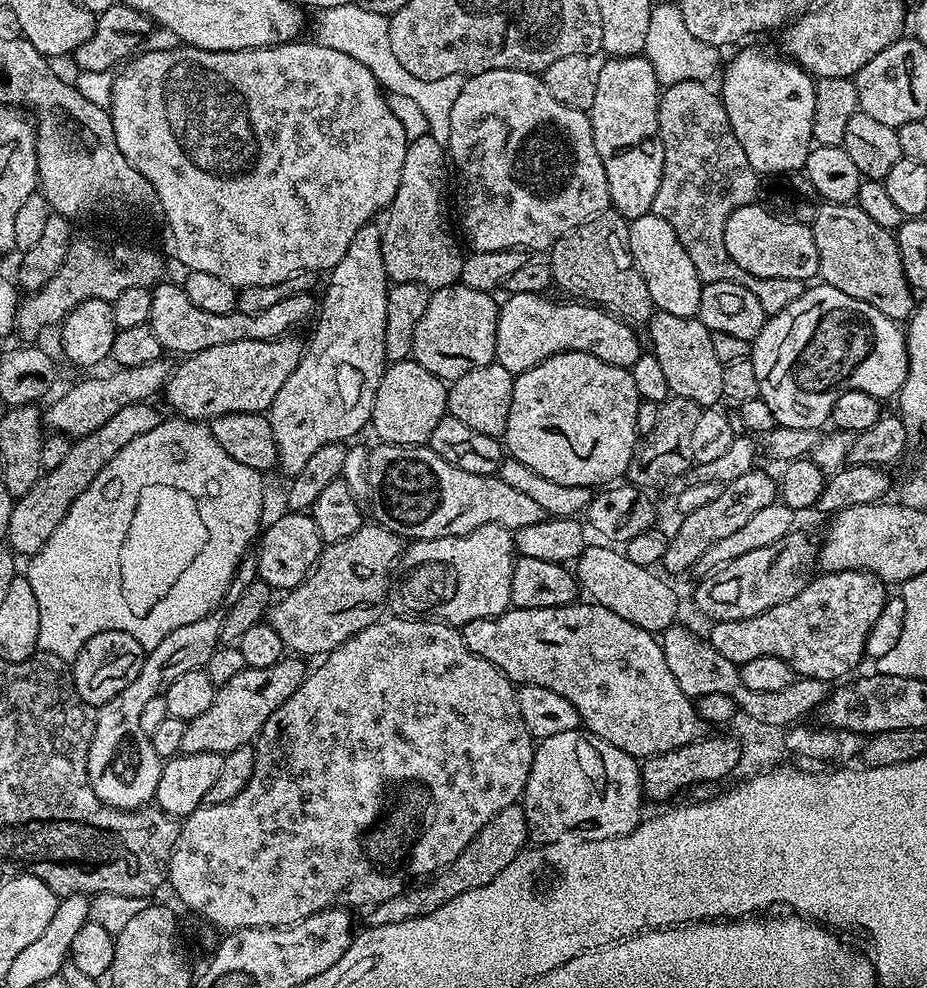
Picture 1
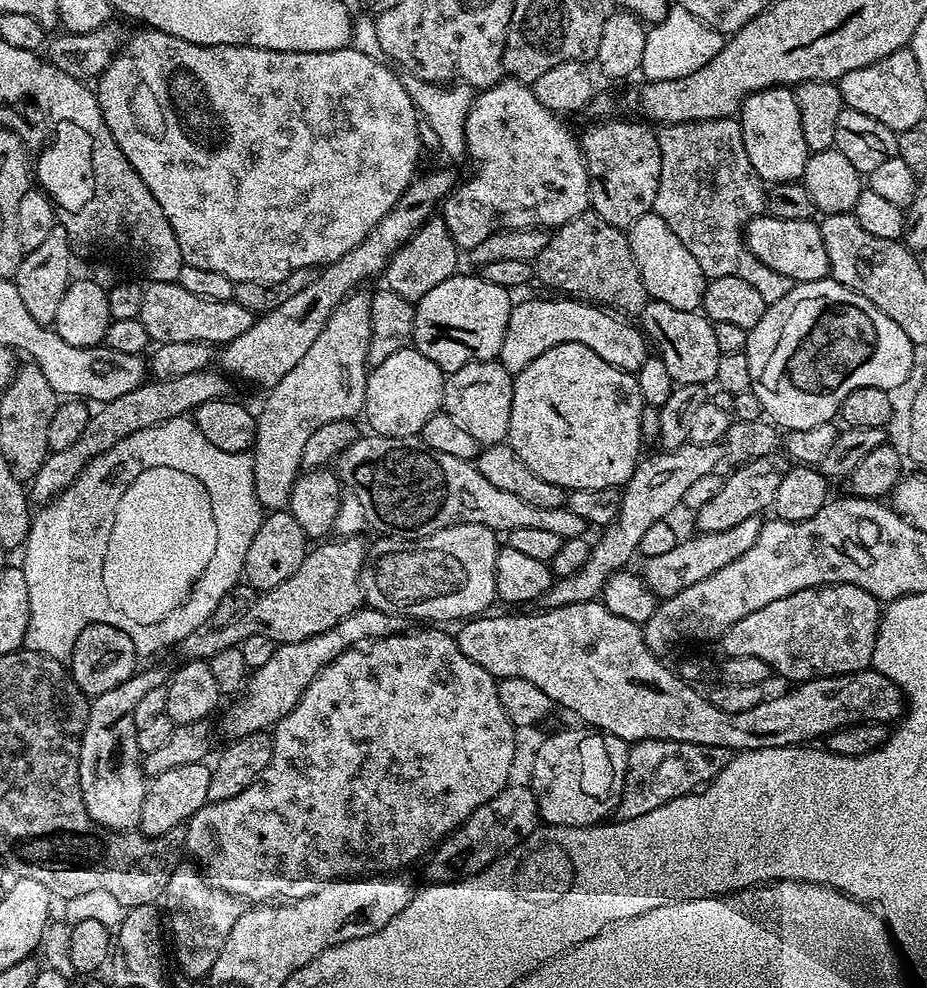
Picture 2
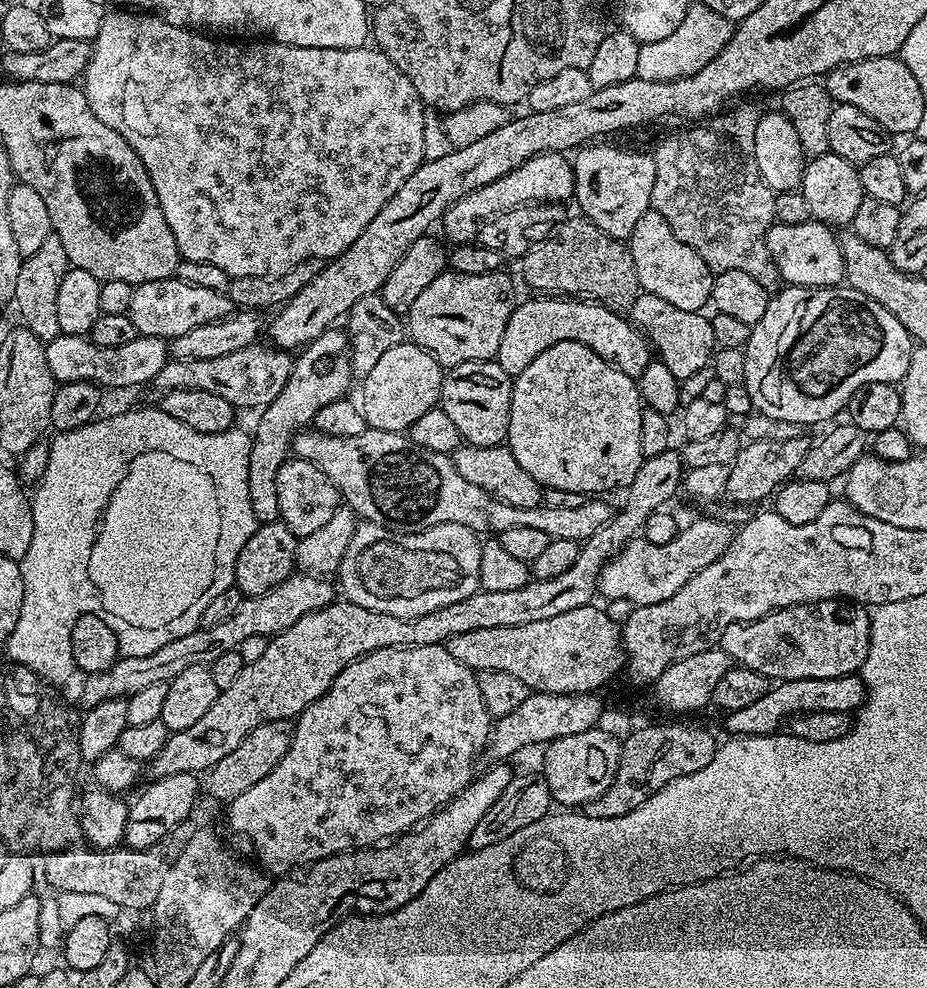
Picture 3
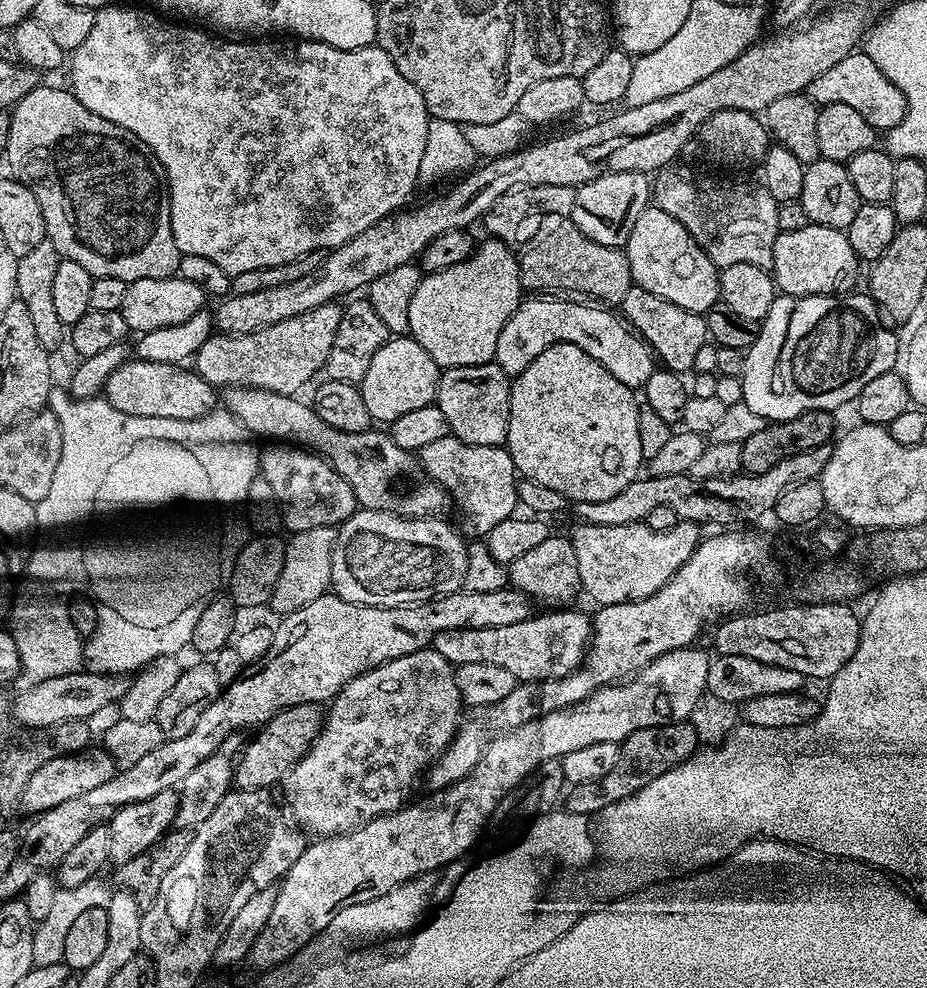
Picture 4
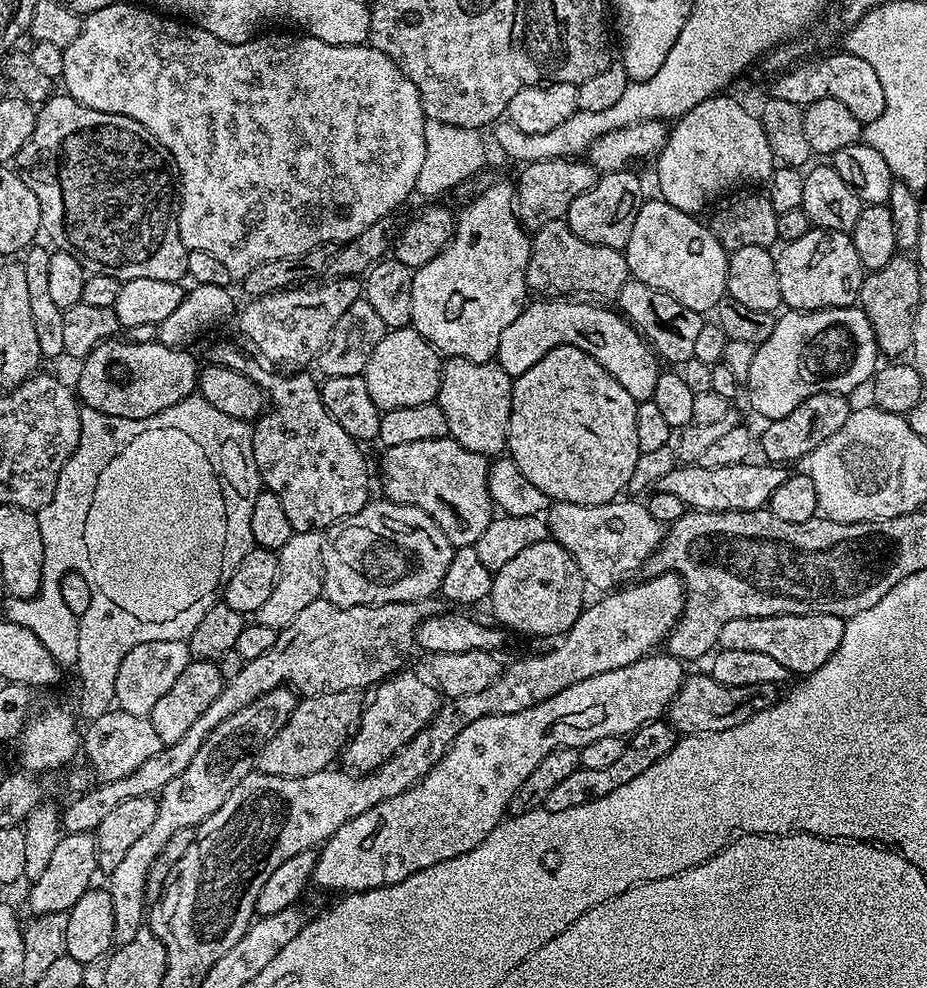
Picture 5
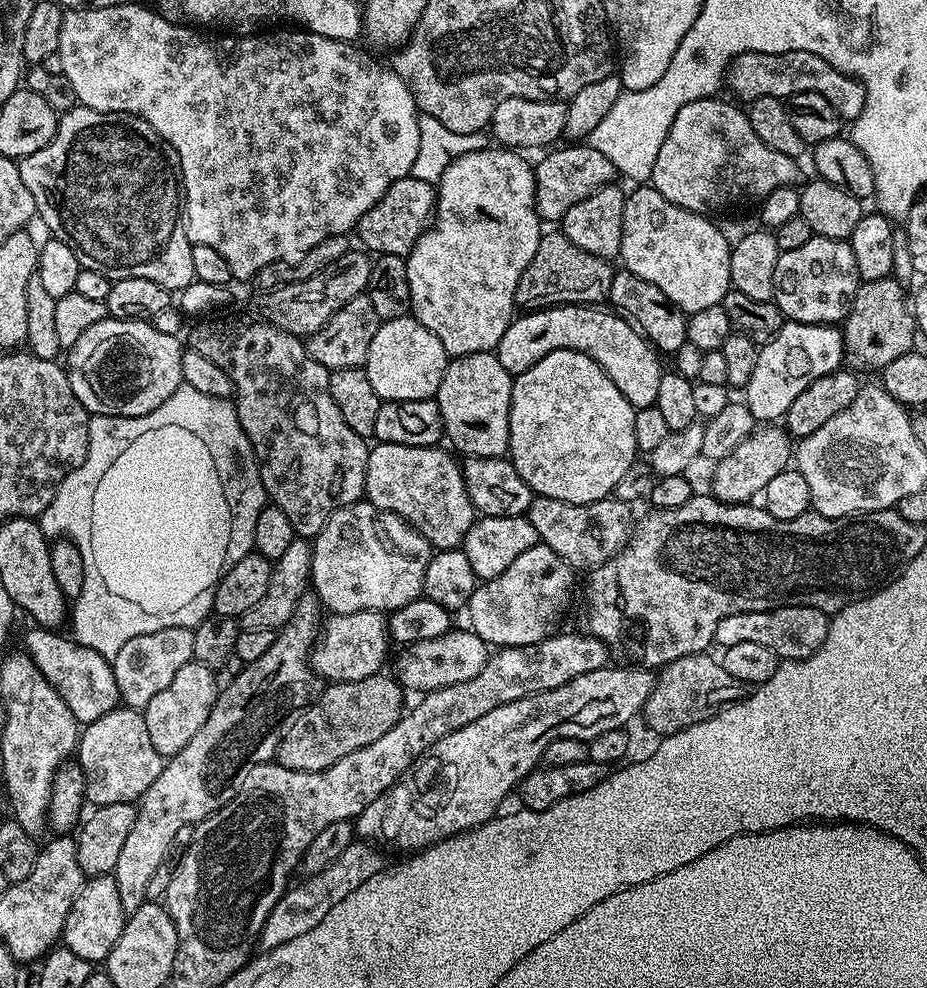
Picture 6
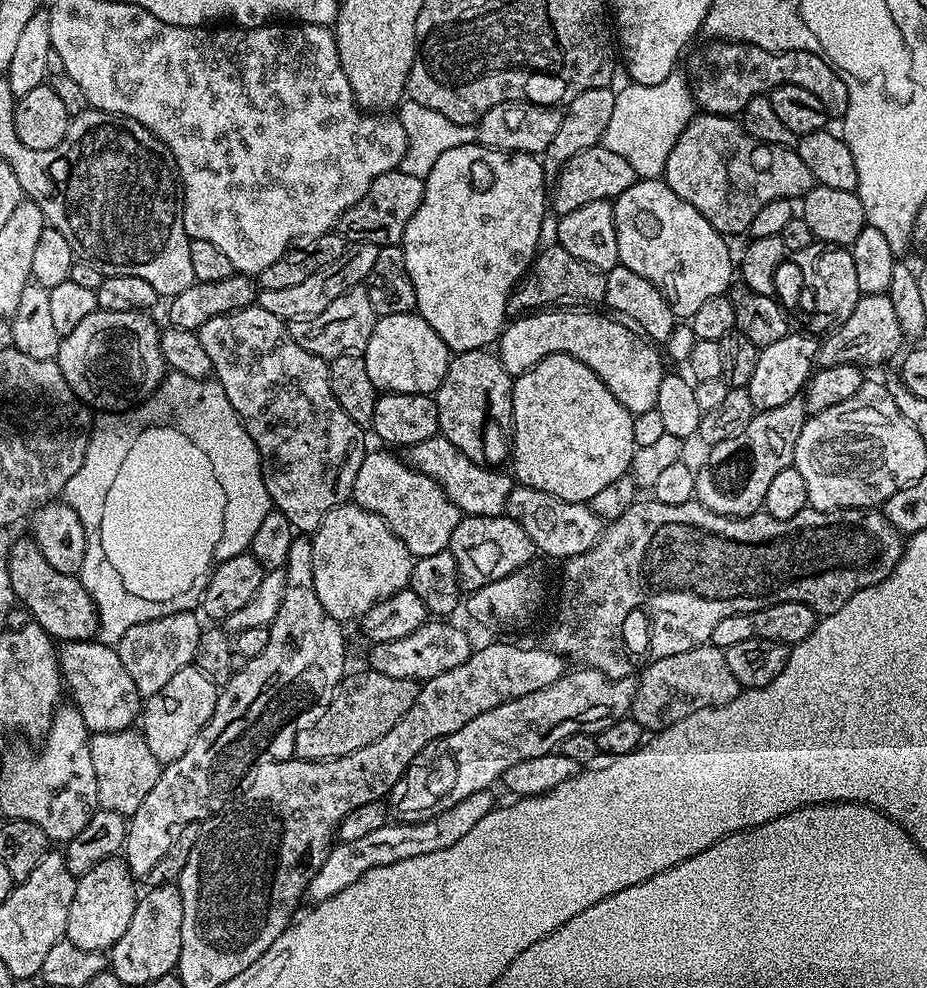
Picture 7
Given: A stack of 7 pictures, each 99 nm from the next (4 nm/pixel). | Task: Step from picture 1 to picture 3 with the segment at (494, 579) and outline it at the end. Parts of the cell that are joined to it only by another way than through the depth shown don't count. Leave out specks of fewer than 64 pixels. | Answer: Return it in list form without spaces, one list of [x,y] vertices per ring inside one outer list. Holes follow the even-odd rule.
[[[360,522],[357,523],[354,536],[350,538],[350,544],[346,546],[346,554],[342,554],[338,588],[343,599],[349,600],[351,604],[366,606],[366,610],[378,610],[398,618],[430,614],[430,610],[450,606],[450,602],[462,602],[462,598],[470,598],[470,594],[480,591],[478,558],[481,543],[477,533],[461,524],[439,524],[421,532],[395,532],[377,524]]]

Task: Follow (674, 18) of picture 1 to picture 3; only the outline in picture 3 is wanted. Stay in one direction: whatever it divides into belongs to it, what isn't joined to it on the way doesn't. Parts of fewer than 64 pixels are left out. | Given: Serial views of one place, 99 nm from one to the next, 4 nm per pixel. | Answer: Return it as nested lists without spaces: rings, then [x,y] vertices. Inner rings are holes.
[[[698,2],[689,3],[686,18],[678,22],[678,30],[674,34],[666,34],[666,38],[658,38],[658,42],[641,44],[638,50],[637,77],[650,82],[666,82],[674,78],[682,78],[690,74],[698,74],[710,58],[714,58],[730,42],[732,37],[733,21],[714,14],[708,6]]]

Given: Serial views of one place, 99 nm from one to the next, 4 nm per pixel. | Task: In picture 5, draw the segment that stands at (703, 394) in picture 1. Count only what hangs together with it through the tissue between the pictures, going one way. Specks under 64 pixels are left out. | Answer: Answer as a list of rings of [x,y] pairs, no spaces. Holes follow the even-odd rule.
[[[631,278],[626,282],[626,286],[622,286],[618,308],[624,319],[648,341],[657,357],[664,362],[669,360],[669,365],[672,366],[686,362],[692,357],[698,333],[706,323],[701,313],[690,310],[690,306],[682,306],[678,298],[654,286],[646,286],[646,282]]]

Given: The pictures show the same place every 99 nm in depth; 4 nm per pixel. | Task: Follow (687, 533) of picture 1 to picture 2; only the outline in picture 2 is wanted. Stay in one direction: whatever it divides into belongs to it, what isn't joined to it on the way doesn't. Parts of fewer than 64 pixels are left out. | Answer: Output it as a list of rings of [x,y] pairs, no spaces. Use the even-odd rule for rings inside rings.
[[[783,455],[767,456],[766,458],[754,458],[749,464],[741,464],[721,483],[718,494],[706,502],[706,506],[695,509],[697,529],[700,532],[718,532],[730,530],[730,526],[738,526],[738,522],[746,522],[746,518],[760,516],[765,510],[771,509],[774,502],[774,494],[778,491],[778,485],[788,473],[790,464]]]

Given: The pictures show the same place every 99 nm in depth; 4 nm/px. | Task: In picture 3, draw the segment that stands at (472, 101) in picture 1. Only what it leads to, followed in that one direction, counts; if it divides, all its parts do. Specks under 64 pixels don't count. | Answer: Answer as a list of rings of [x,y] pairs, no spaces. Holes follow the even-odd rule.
[[[544,152],[540,156],[530,158],[510,174],[466,194],[466,198],[458,198],[454,206],[445,210],[444,217],[438,221],[438,228],[444,231],[443,239],[449,245],[470,244],[477,239],[481,226],[493,219],[496,213],[515,208],[517,204],[568,202],[573,199],[575,190],[576,174],[569,157],[559,152]]]

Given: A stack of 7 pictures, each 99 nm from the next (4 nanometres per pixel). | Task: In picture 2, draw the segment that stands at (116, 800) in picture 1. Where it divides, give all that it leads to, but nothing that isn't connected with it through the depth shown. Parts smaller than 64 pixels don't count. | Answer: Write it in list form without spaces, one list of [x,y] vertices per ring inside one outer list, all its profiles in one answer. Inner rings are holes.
[[[160,668],[137,671],[122,686],[106,690],[89,703],[84,733],[80,739],[80,793],[86,814],[105,830],[127,833],[140,822],[140,811],[146,791],[141,764],[142,753],[136,737],[134,710],[149,690],[163,688],[166,672]]]

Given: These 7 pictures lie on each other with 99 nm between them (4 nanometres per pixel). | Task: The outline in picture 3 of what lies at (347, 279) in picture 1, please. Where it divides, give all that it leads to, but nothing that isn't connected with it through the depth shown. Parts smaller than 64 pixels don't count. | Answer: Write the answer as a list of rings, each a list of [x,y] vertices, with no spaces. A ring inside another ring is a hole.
[[[336,326],[328,328],[306,345],[293,359],[290,378],[286,378],[282,394],[278,394],[278,398],[274,398],[274,402],[270,402],[259,413],[260,421],[256,424],[256,432],[251,433],[248,485],[250,506],[254,510],[254,518],[260,524],[274,524],[279,521],[276,478],[280,467],[289,459],[294,433],[311,425],[314,414],[318,414],[322,406],[345,399],[349,395],[348,387],[354,383],[348,357],[348,333],[341,329],[339,332],[338,329]]]

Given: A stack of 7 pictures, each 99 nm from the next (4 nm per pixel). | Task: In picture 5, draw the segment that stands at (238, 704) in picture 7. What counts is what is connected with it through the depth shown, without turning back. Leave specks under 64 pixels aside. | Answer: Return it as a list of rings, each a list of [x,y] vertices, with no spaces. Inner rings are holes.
[[[288,686],[263,692],[257,700],[242,706],[242,710],[230,714],[224,722],[218,722],[202,746],[198,746],[198,752],[194,758],[190,758],[186,770],[182,770],[178,778],[170,778],[170,782],[166,782],[156,800],[154,824],[147,828],[142,838],[138,838],[138,842],[134,842],[134,846],[130,846],[122,862],[106,876],[106,890],[110,894],[110,902],[114,902],[113,945],[130,942],[130,938],[134,938],[134,934],[145,927],[144,891],[147,875],[166,842],[178,830],[186,827],[195,829],[197,824],[210,818],[210,814],[214,814],[214,810],[218,810],[226,798],[230,798],[230,790],[234,790],[234,786],[238,786],[238,782],[242,782],[242,778],[246,778],[255,769],[256,755],[262,746],[266,746],[266,742],[270,742],[270,738],[274,738],[274,734],[278,734],[278,730],[282,730],[297,703],[297,693]]]

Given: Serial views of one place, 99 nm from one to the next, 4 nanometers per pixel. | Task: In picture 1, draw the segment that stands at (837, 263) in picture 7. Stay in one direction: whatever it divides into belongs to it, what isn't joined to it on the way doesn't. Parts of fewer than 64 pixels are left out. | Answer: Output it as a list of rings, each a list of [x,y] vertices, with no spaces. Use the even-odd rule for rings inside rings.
[[[753,202],[734,210],[734,214],[730,214],[726,222],[724,231],[724,241],[730,258],[734,258],[734,262],[738,262],[742,270],[746,270],[746,274],[754,274],[754,278],[815,281],[819,277],[820,267],[818,246],[814,246],[811,227],[781,216],[767,212],[760,202]]]

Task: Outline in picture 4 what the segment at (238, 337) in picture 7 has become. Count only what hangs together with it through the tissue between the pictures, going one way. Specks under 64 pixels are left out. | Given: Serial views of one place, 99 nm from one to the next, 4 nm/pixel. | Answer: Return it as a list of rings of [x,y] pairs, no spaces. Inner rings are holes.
[[[272,442],[267,447],[260,452],[258,472],[270,482],[283,527],[288,527],[289,533],[318,530],[318,526],[336,528],[357,511],[356,495],[350,490],[350,482],[346,482],[324,457],[287,442]]]

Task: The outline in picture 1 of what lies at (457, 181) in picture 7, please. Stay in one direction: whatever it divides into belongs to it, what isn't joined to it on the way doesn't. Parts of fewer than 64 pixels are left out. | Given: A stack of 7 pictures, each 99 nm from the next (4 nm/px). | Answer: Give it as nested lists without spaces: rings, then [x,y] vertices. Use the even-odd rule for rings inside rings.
[[[459,282],[435,289],[429,295],[426,314],[414,330],[411,359],[417,360],[430,374],[451,382],[470,374],[478,366],[493,363],[496,358],[496,327],[500,310],[491,292],[470,290]]]

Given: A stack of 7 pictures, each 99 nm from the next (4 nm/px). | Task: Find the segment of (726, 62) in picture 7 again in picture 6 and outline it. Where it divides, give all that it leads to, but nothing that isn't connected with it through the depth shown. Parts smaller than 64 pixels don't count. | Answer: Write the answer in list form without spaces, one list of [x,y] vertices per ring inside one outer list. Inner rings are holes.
[[[747,52],[732,61],[726,77],[726,84],[729,89],[732,87],[733,94],[741,96],[744,102],[751,102],[758,98],[770,98],[771,96],[784,100],[789,96],[803,92],[822,94],[826,98],[826,102],[830,102],[830,106],[834,106],[834,110],[844,122],[854,121],[858,118],[858,114],[862,114],[862,106],[866,106],[866,98],[868,97],[864,85],[855,76],[846,75],[842,70],[830,66],[830,62],[826,62],[826,58],[818,58],[818,54],[810,54],[809,52],[783,52],[782,54]]]

